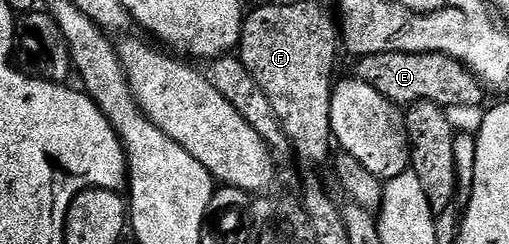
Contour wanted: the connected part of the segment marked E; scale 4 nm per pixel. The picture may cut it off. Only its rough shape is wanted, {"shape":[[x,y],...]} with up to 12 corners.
{"shape":[[442,52],[362,56],[356,79],[398,106],[486,103],[467,65]]}

